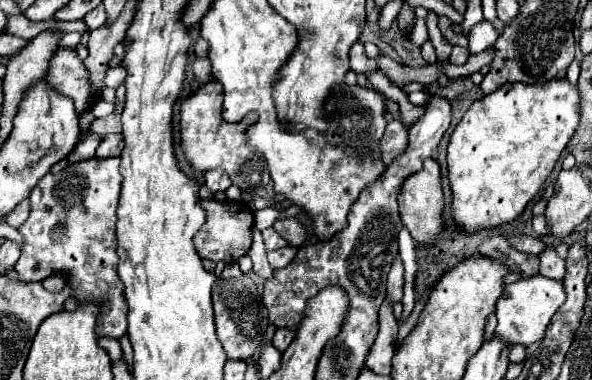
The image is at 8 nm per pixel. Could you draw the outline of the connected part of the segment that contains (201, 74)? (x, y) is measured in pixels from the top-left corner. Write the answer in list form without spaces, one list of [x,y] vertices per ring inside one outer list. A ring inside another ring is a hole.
[[[196,58],[192,64],[192,70],[194,70],[194,76],[202,84],[206,84],[210,80],[210,60],[208,58]]]

